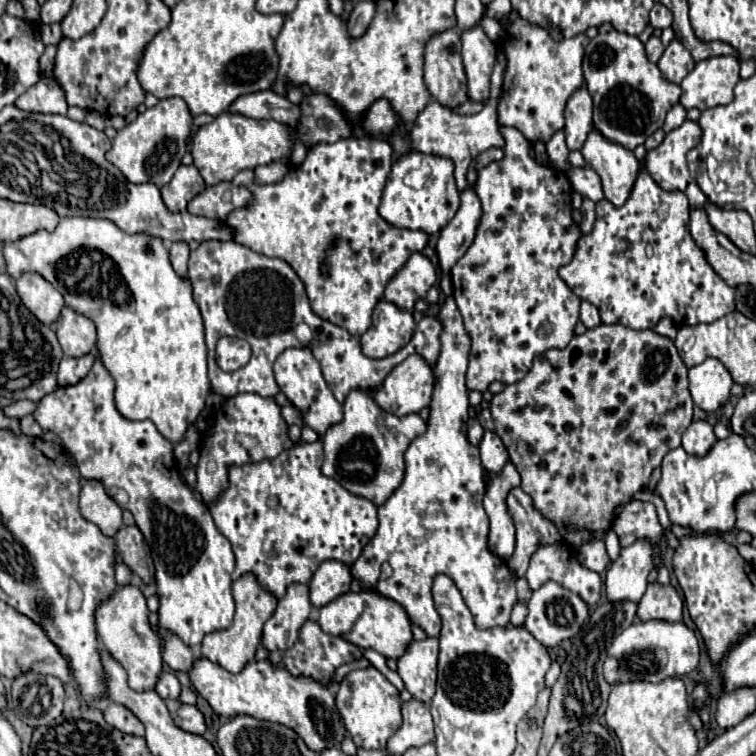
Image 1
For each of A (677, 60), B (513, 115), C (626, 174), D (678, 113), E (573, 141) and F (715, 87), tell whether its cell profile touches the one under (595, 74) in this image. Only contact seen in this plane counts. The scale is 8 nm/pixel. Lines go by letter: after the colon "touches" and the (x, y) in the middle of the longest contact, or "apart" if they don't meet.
A: touches (664, 77)
B: touches (582, 61)
C: touches (612, 140)
D: touches (667, 112)
E: touches (592, 104)
F: touches (681, 92)

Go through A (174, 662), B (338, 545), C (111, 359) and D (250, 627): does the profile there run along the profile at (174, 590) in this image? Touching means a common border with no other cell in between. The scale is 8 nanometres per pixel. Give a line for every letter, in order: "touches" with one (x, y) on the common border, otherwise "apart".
A: touches (173, 633)
B: touches (226, 538)
C: touches (122, 414)
D: touches (230, 623)

